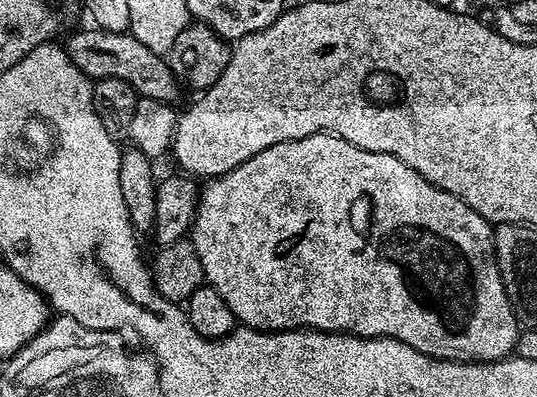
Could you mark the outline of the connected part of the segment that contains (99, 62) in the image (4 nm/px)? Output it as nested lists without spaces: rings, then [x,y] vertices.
[[[96,27],[81,29],[69,37],[67,52],[75,67],[83,71],[86,77],[114,77],[123,79],[141,97],[150,97],[156,101],[176,102],[176,97],[183,92],[172,71],[169,69],[168,60],[162,54],[155,53],[153,46],[133,37],[132,32],[108,33]]]

